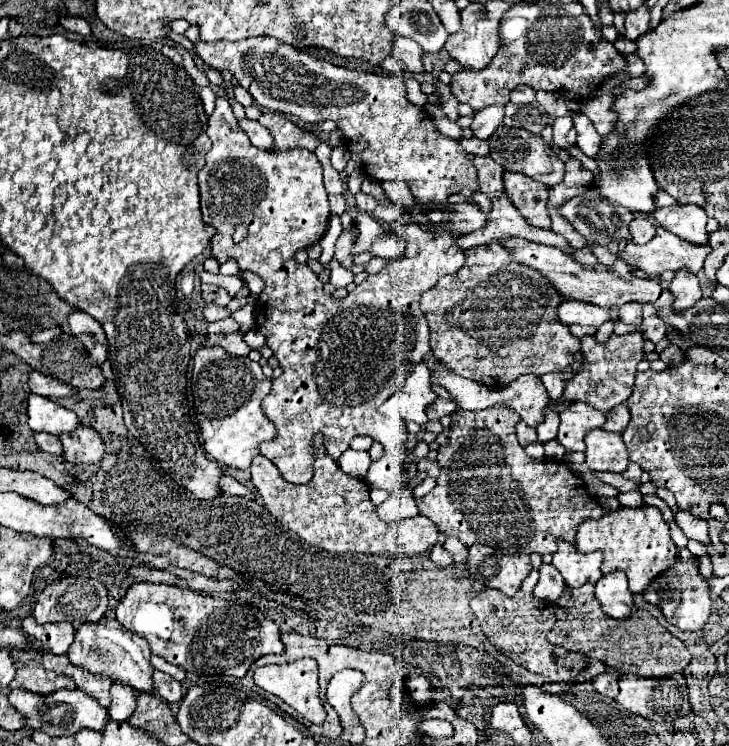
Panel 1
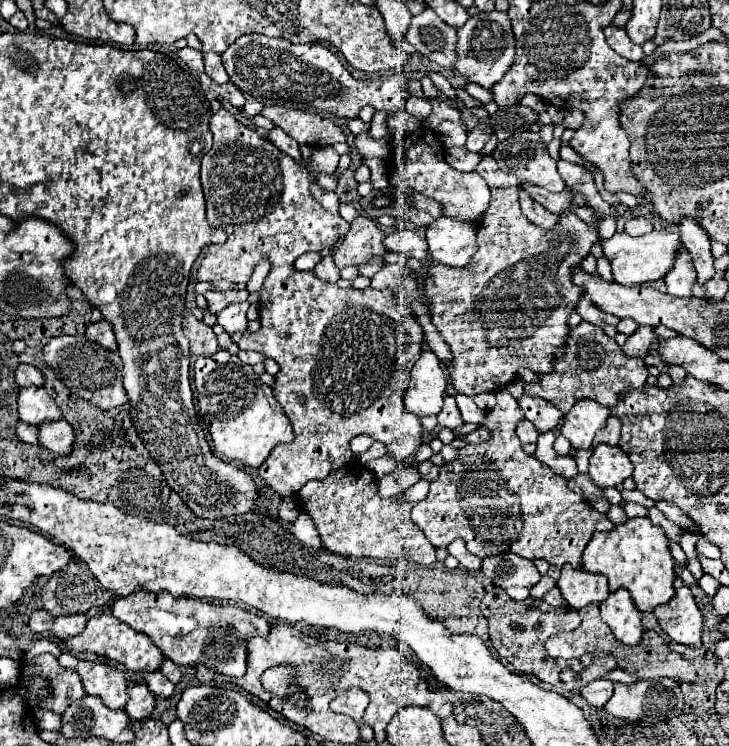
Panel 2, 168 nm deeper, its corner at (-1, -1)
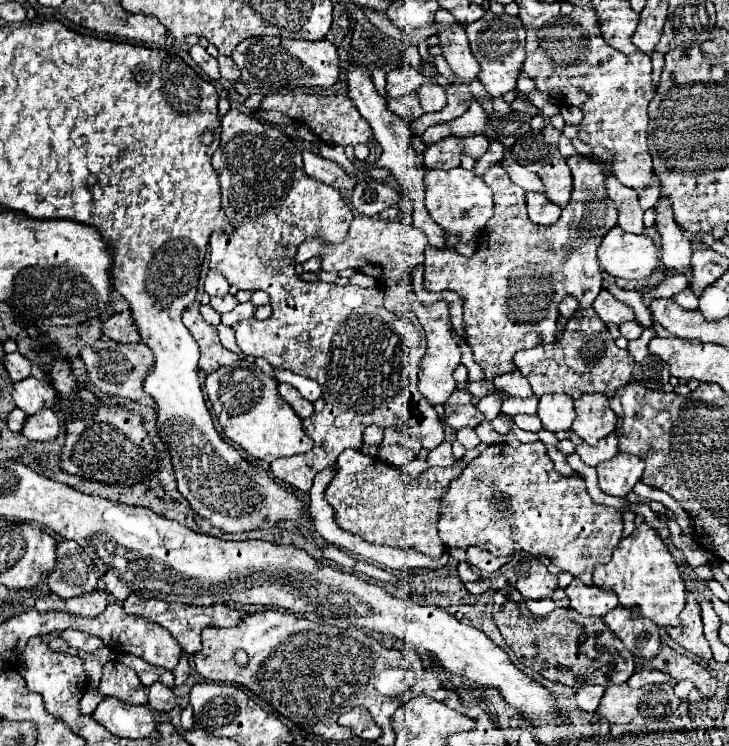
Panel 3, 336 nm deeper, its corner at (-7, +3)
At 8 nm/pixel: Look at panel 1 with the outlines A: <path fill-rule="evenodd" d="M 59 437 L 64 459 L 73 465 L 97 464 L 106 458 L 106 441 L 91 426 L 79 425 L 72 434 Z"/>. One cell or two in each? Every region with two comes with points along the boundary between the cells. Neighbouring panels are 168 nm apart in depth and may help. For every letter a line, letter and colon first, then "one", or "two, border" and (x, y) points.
A: one

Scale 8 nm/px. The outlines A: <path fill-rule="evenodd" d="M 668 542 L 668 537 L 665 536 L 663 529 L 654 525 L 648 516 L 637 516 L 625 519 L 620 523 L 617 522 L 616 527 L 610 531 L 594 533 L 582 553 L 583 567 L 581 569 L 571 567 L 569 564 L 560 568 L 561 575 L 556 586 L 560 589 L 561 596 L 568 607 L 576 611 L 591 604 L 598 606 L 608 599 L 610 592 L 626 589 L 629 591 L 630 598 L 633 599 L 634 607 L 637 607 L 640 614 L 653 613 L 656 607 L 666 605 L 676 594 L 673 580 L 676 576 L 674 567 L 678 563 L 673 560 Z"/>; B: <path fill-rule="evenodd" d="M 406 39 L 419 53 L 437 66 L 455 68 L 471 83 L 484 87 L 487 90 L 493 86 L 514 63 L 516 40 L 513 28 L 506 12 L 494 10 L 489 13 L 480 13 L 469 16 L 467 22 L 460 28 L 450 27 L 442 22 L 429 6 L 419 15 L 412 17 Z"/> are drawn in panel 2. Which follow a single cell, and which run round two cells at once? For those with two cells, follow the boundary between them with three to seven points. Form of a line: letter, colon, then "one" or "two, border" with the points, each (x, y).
A: two, border (582, 569), (603, 574), (607, 579), (607, 586), (610, 591)
B: two, border (457, 28), (457, 42), (455, 46), (457, 57), (454, 66)

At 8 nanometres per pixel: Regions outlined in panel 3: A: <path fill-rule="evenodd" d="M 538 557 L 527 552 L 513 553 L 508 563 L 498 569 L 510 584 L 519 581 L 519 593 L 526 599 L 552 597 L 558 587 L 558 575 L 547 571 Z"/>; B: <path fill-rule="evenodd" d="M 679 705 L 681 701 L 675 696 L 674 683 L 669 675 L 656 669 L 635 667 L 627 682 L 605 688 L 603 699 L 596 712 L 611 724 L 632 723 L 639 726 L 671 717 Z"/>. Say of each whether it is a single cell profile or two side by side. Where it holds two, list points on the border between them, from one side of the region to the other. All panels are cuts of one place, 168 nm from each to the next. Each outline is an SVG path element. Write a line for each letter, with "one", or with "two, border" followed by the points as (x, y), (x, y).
A: one
B: two, border (625, 682), (634, 688), (652, 683), (672, 682)

